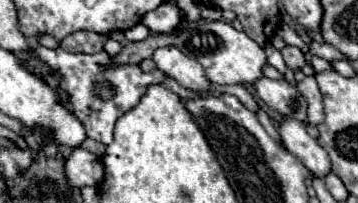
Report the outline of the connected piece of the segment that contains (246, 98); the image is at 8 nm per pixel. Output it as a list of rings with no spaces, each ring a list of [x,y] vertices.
[[[212,84],[212,86],[215,89],[217,95],[223,93],[229,93],[235,95],[246,108],[248,108],[249,110],[255,113],[258,111],[259,106],[253,99],[252,95],[248,92],[248,90],[243,85],[236,84],[236,85],[222,86],[217,84]]]

